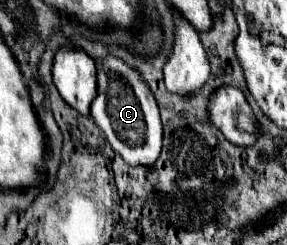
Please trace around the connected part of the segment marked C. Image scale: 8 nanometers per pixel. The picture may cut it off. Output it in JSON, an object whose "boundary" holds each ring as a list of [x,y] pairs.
{"boundary":[[[106,56],[98,68],[98,94],[90,118],[102,130],[112,150],[130,166],[152,166],[162,150],[162,122],[156,98],[140,72],[118,56]]]}

